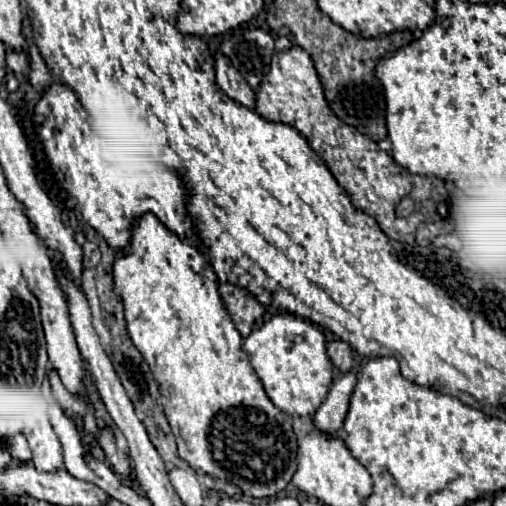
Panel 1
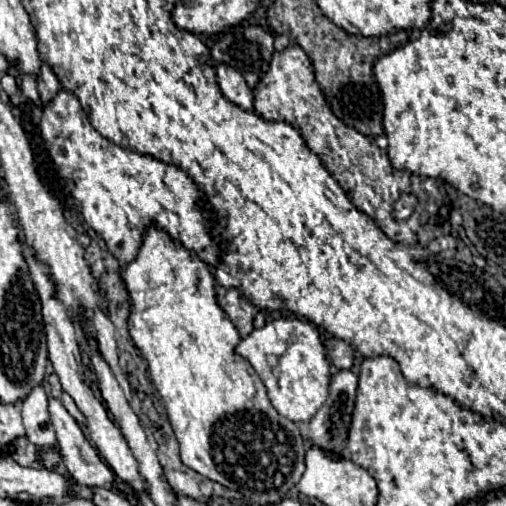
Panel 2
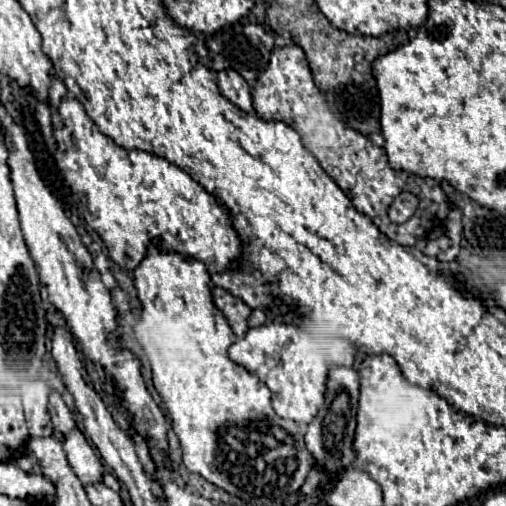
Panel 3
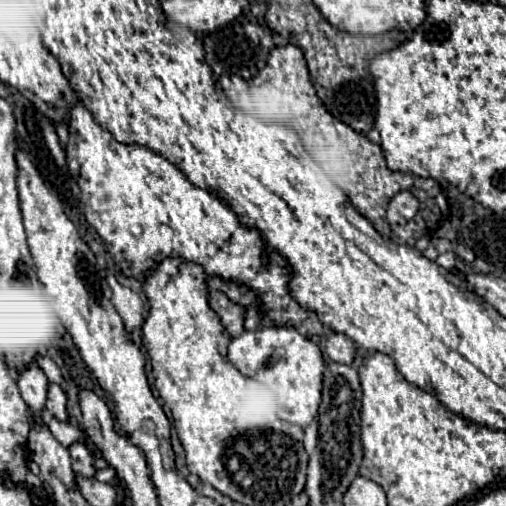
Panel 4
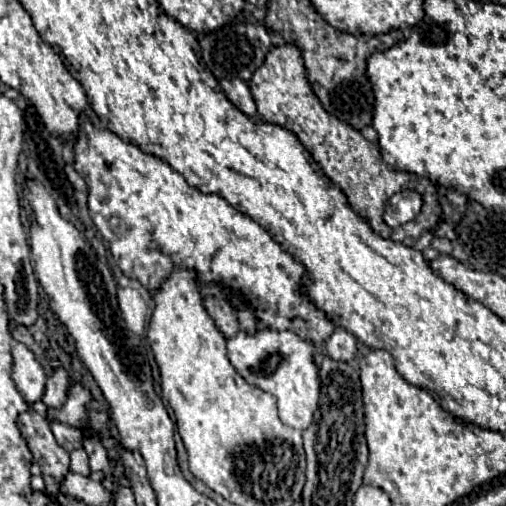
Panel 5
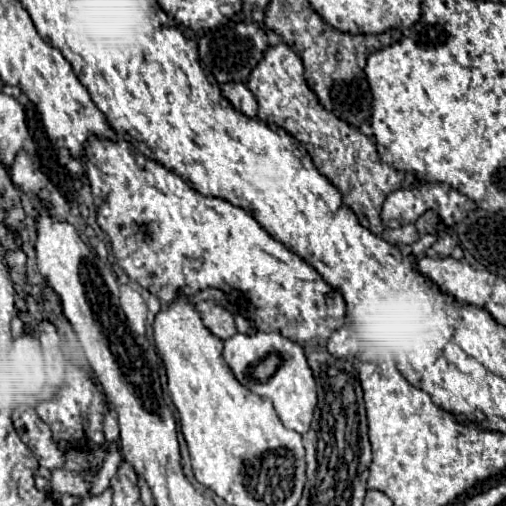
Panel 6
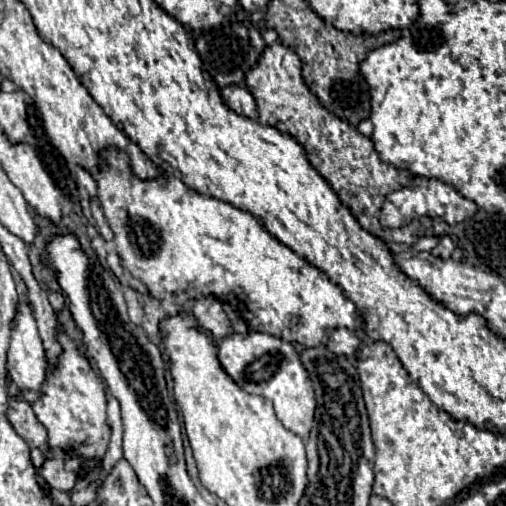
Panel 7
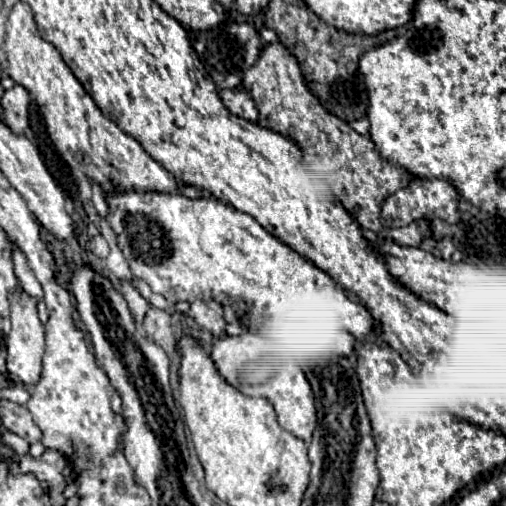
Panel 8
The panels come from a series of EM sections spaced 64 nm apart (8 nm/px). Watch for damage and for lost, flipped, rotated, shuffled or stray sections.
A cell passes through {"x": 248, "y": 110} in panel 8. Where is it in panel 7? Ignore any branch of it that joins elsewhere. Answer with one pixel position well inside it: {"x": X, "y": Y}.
{"x": 237, "y": 97}

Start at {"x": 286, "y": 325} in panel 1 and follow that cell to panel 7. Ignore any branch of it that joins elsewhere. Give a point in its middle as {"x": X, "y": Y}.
{"x": 263, "y": 365}

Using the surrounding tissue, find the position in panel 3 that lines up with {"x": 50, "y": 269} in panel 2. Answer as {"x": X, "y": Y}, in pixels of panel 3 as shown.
{"x": 50, "y": 269}

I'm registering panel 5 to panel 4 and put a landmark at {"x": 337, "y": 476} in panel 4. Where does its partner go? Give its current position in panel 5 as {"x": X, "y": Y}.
{"x": 337, "y": 476}

